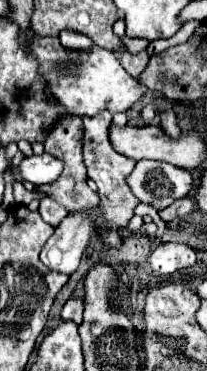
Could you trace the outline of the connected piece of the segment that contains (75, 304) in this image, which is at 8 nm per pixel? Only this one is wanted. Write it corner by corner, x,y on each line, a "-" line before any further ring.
72,295
72,297
68,299
68,303
64,305
60,317
62,317
62,319
72,319
76,325
80,325
80,323
82,323
82,311
84,311
84,301
82,301
82,297

